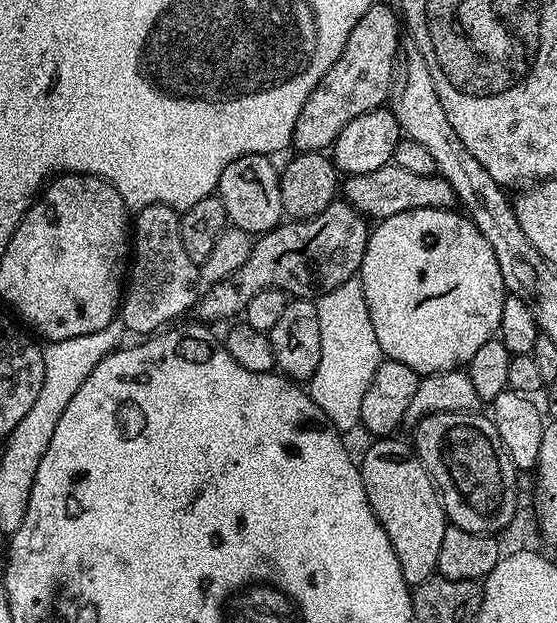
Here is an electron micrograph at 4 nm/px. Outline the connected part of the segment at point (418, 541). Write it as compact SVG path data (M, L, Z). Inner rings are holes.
M382 437L366 451L366 456L360 459L360 470L362 472L362 480L364 481L364 493L368 497L368 505L372 509L372 513L380 521L380 525L384 529L384 533L388 533L388 541L392 541L392 549L396 549L396 561L400 561L400 573L404 573L404 581L406 586L413 589L419 587L424 581L435 578L438 570L438 562L440 561L440 545L444 542L444 533L448 526L446 510L442 507L442 500L438 498L438 489L435 487L430 475L426 472L426 467L422 460L418 458L417 451L409 442L401 443L398 437Z

